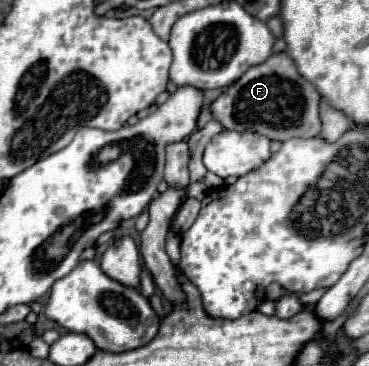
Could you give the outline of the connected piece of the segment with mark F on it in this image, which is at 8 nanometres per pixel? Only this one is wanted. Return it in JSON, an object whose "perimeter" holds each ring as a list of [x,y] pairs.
{"perimeter":[[[272,54],[264,64],[248,68],[240,80],[236,80],[214,104],[212,104],[212,114],[214,118],[226,128],[226,130],[238,130],[238,132],[258,132],[270,140],[290,140],[294,136],[298,138],[314,138],[320,134],[320,114],[318,114],[318,104],[320,104],[320,94],[316,88],[304,80],[298,70],[294,60],[286,54]]]}

